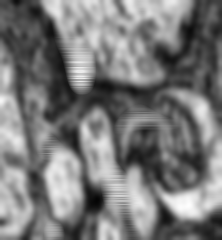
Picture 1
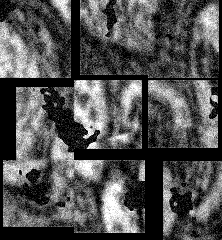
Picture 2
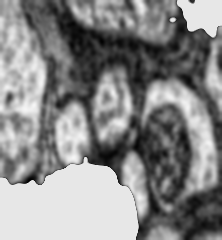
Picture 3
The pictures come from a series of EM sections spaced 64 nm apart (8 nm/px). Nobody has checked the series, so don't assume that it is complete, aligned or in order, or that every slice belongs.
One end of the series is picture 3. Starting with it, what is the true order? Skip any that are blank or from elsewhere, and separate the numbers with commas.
3, 2, 1

